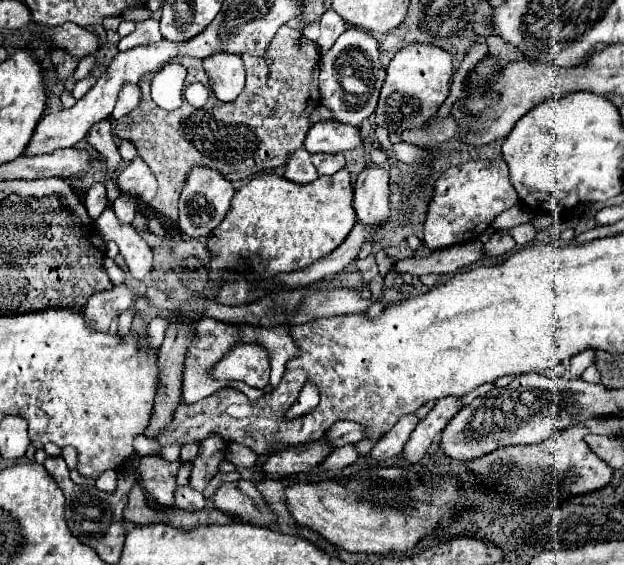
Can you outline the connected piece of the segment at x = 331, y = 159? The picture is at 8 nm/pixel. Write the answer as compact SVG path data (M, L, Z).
M312 154L312 164L316 166L318 174L334 174L340 168L344 168L344 156L342 154Z

